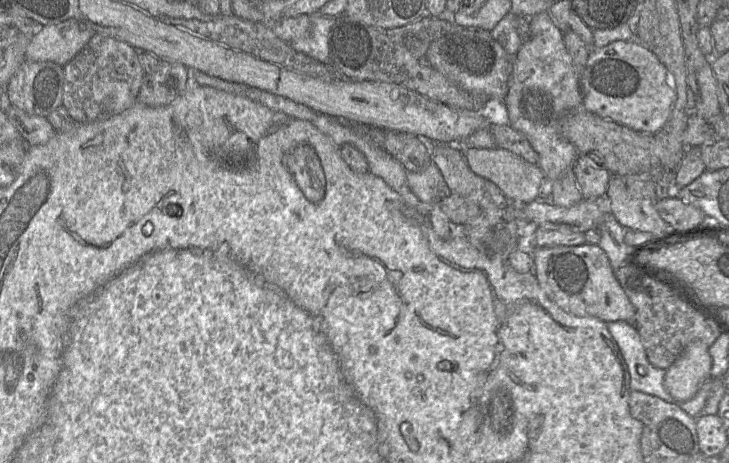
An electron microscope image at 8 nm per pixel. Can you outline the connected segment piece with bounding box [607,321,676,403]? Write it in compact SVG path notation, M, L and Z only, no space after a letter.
M614 321L607 327L627 364L631 391L657 396L667 403L676 401L664 387L666 370L650 363L635 325Z

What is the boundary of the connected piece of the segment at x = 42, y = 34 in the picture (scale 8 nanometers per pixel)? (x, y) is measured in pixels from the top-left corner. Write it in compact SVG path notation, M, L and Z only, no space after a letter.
M75 19L39 26L26 47L26 60L64 66L86 46L94 33Z

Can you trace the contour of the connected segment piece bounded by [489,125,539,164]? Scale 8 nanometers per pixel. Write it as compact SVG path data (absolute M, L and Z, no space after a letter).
M489 125L489 129L495 139L495 148L506 149L529 163L538 163L538 153L523 133L510 125Z

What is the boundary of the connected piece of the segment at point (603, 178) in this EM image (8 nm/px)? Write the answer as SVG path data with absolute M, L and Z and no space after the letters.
M593 154L580 155L575 162L573 169L584 200L596 201L606 195L611 179L611 173L602 165L602 159L599 159Z

